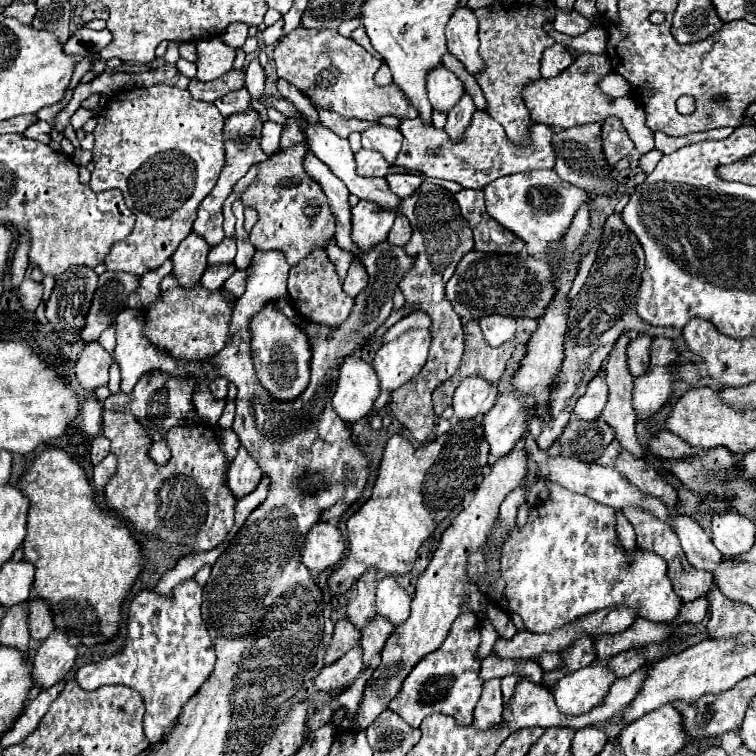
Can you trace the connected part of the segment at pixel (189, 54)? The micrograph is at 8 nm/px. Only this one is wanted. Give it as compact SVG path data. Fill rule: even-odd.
M178 43L178 51L180 51L180 55L182 55L182 59L186 59L186 61L192 61L192 63L196 63L198 61L198 51L196 51L196 43Z

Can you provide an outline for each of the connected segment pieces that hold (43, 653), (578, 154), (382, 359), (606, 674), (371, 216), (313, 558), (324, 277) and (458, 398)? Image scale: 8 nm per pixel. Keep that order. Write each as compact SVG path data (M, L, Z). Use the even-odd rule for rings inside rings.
M52 631L48 639L42 641L36 657L32 677L34 683L42 689L52 687L54 683L62 681L66 673L78 659L78 651L68 643L68 635L60 631Z
M600 123L594 125L582 125L572 127L566 131L560 131L554 135L554 149L556 149L556 173L570 181L576 187L582 187L584 191L592 195L614 195L618 191L618 181L612 177L612 167L606 163L606 157L602 153L602 135L600 135Z
M408 329L398 339L380 347L372 367L378 373L382 389L396 389L420 373L428 359L432 335L428 329Z
M596 661L590 667L578 669L554 685L554 699L562 713L566 715L580 715L604 701L608 695L616 675L606 661Z
M360 201L356 207L352 207L352 239L360 249L368 251L380 241L386 241L394 219L394 211L384 211L372 201Z
M316 523L304 541L302 563L310 569L310 573L322 573L334 567L346 555L346 543L332 523Z
M314 249L306 259L302 259L290 269L288 293L294 305L304 303L304 319L314 323L324 323L328 327L338 327L354 307L354 299L342 291L336 267L330 263L328 255L320 249Z
M480 377L464 379L454 393L454 415L458 419L474 419L476 415L488 413L498 397L498 389Z

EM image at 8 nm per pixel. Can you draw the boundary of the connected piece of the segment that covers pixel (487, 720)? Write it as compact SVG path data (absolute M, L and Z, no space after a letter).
M488 679L482 687L482 697L474 709L474 727L476 729L488 729L502 721L502 689L500 679Z

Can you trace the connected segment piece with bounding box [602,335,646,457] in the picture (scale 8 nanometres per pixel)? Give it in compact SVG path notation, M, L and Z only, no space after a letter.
M620 335L616 347L612 347L608 363L604 365L606 383L610 387L610 399L604 407L602 419L614 429L615 438L628 452L635 457L645 457L636 437L636 413L632 407L632 385L634 377L626 369L626 347L628 337Z

